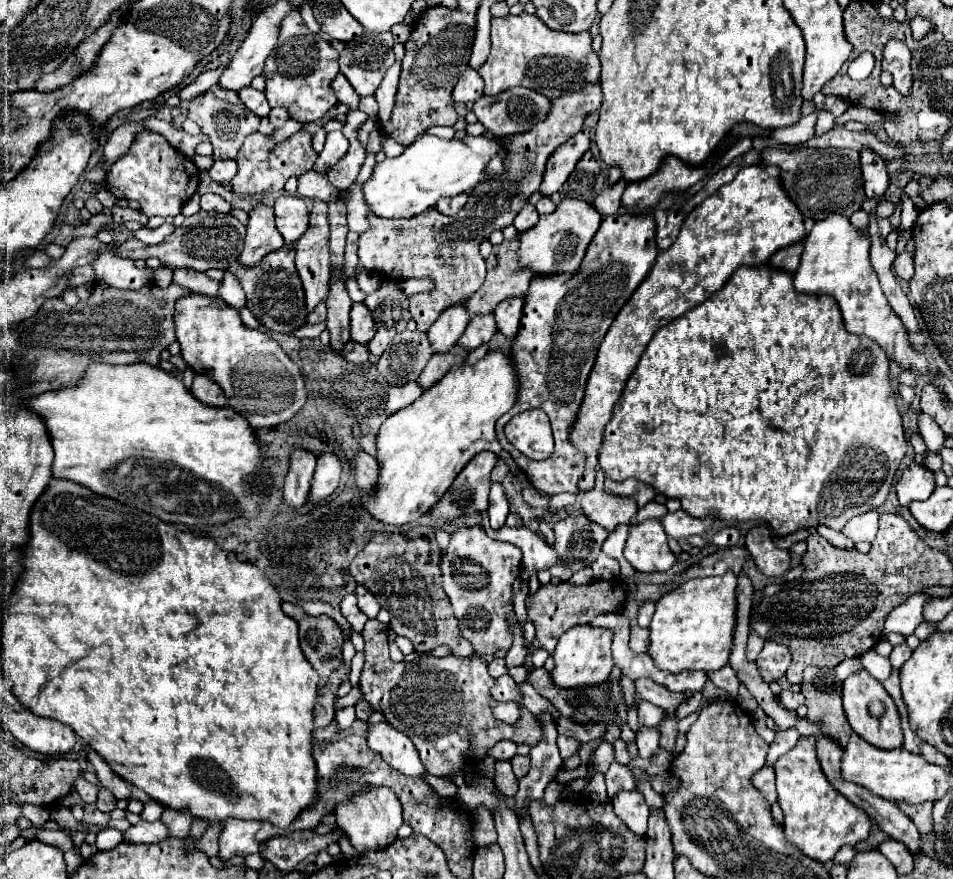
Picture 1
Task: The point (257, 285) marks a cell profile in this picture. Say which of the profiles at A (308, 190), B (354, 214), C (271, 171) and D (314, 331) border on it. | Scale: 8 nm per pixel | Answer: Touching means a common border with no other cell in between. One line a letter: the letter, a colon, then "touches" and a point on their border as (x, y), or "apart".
A: apart
B: apart
C: apart
D: touches (298, 327)

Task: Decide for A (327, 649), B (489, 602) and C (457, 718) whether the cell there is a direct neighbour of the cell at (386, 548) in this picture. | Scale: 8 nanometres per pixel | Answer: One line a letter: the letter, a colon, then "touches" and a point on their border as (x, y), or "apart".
A: apart
B: touches (452, 607)
C: touches (463, 657)

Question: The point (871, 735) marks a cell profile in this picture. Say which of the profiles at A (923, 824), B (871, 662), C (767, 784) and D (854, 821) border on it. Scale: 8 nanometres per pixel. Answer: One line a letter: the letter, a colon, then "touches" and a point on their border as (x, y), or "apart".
A: apart
B: touches (872, 675)
C: apart
D: apart

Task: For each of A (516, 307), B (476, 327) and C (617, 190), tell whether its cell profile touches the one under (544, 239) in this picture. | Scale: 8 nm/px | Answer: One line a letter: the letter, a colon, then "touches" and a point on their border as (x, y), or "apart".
A: apart
B: apart
C: touches (596, 209)

